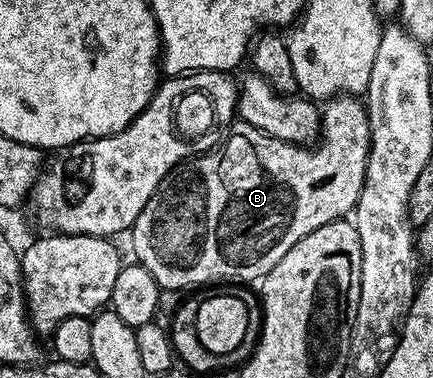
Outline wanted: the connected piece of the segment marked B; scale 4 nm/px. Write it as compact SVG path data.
M339 94L325 101L321 113L323 121L328 122L328 130L321 133L316 146L289 144L280 138L272 138L260 130L246 126L241 129L243 132L231 131L217 150L191 156L189 160L184 160L182 163L177 164L163 178L156 190L156 194L152 194L152 198L148 198L148 206L144 206L144 210L140 210L140 218L136 218L132 229L134 252L138 255L135 256L137 263L143 264L151 272L156 278L159 289L177 288L188 290L188 288L194 287L194 289L197 289L199 286L210 286L215 282L261 281L262 277L267 276L272 270L272 266L276 266L276 262L280 262L280 258L284 258L284 254L288 254L288 250L292 250L292 246L296 246L296 242L300 242L300 238L312 234L312 230L316 230L328 222L341 220L353 213L360 198L360 190L364 186L364 174L366 173L368 154L370 153L370 119L366 113L366 106L357 95Z

